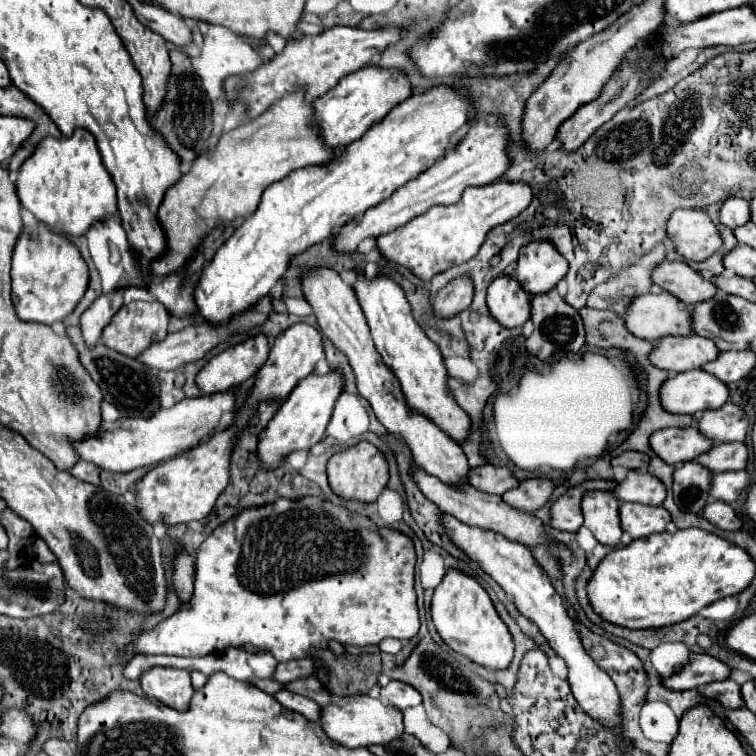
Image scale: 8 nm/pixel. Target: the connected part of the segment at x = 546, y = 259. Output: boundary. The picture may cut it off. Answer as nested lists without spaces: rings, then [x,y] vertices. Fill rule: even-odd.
[[[536,239],[520,249],[516,279],[530,295],[554,289],[566,271],[568,261],[550,239]]]

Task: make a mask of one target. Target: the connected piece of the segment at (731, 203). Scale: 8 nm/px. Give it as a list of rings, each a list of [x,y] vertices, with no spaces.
[[[728,197],[720,209],[720,221],[732,229],[750,221],[750,201],[742,197]]]

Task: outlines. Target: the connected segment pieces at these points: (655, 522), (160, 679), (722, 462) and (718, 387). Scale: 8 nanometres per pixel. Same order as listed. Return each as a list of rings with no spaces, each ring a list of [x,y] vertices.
[[[622,503],[620,505],[620,525],[634,539],[648,537],[652,533],[662,533],[670,525],[670,513],[658,505],[642,505],[642,503]]]
[[[156,667],[142,673],[140,683],[148,697],[162,701],[176,711],[188,711],[192,699],[192,683],[188,671]]]
[[[720,443],[706,451],[704,455],[700,455],[698,463],[702,463],[714,473],[744,469],[748,463],[748,449],[744,443]]]
[[[704,369],[684,371],[662,385],[660,399],[666,411],[692,415],[696,411],[720,409],[730,399],[730,389]]]

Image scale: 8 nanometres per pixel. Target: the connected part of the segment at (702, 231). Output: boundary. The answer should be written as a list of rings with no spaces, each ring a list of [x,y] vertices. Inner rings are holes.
[[[676,209],[668,221],[668,239],[674,241],[676,251],[686,261],[704,261],[722,247],[722,237],[718,227],[712,223],[706,211],[698,211],[698,209]]]

